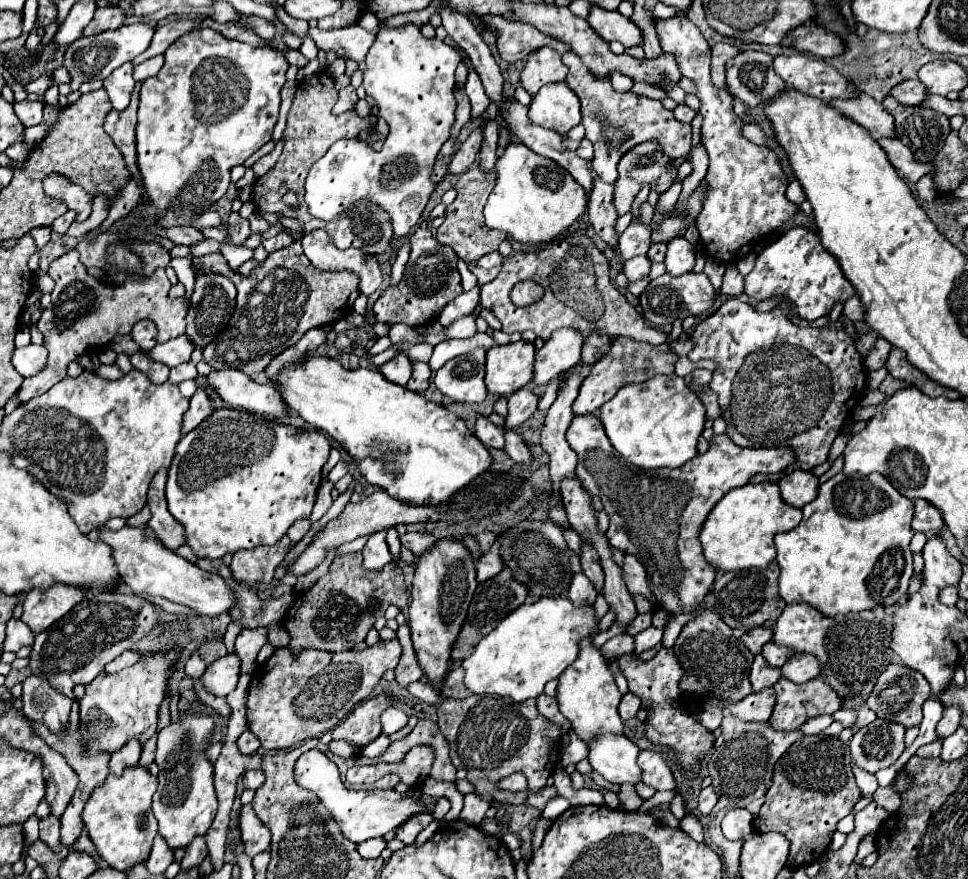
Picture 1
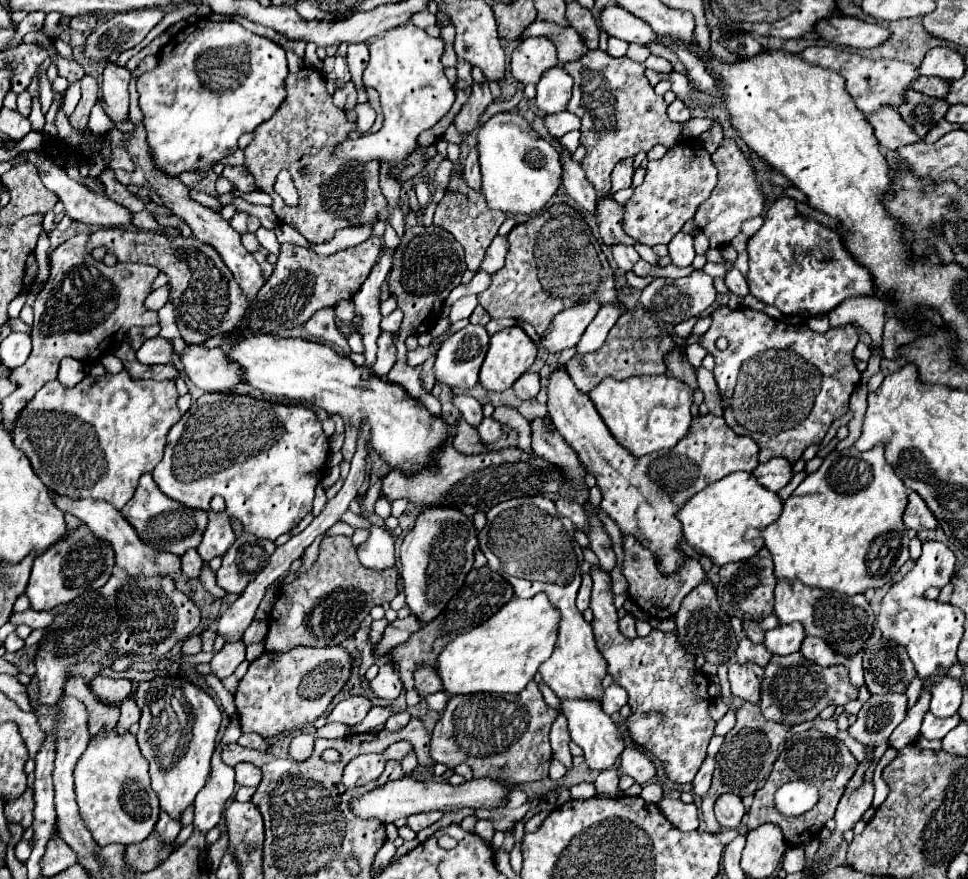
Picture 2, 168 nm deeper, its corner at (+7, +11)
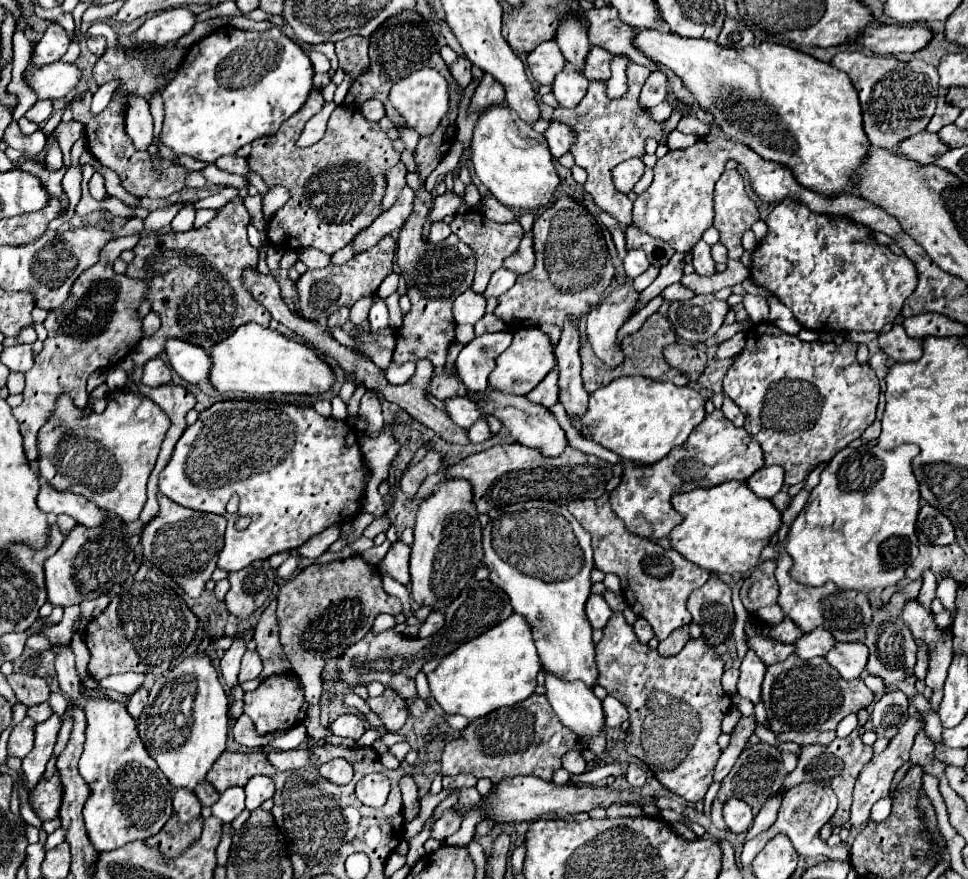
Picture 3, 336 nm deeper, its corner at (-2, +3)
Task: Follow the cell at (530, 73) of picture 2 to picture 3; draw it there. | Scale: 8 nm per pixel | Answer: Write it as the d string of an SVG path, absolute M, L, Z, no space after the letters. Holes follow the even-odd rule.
M555 40L539 44L527 58L527 66L539 84L553 84L555 76L565 68L565 58Z

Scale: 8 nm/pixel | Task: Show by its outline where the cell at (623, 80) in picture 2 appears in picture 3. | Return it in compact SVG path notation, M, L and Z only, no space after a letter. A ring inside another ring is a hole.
M629 62L629 66L633 68L633 76L629 76L629 92L619 98L619 100L609 100L606 94L606 83L590 81L587 90L587 96L581 100L579 106L571 108L571 110L555 110L553 112L553 120L555 122L561 122L561 124L567 124L573 134L575 134L575 142L571 146L571 154L575 158L575 164L585 168L589 178L587 178L587 184L585 184L585 190L593 196L595 204L611 214L621 226L631 226L633 220L631 220L631 208L633 208L633 202L621 194L619 190L615 190L613 186L613 178L611 178L611 172L617 164L621 164L623 160L629 160L633 156L641 156L645 150L645 140L647 138L655 138L655 140L661 140L661 126L663 124L655 124L649 116L649 112L645 108L639 106L637 98L639 98L639 92L645 84L645 80L649 78L651 70L645 68L645 66L639 66L635 62Z

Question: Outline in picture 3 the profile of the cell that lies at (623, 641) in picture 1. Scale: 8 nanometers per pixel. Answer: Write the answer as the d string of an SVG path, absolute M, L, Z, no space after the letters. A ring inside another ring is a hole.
M637 618L637 622L633 624L633 630L635 630L637 638L639 638L643 644L647 644L647 642L653 638L651 626L649 626L649 624L647 624L647 620L643 620L643 618Z

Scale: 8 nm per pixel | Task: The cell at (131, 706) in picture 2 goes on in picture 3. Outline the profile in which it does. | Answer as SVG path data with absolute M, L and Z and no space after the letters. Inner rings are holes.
M139 688L139 690L131 696L131 700L129 700L129 704L127 704L127 712L129 712L133 718L139 718L139 714L143 712L143 708L145 708L145 704L147 704L147 696L149 696L149 690L147 690L147 688Z

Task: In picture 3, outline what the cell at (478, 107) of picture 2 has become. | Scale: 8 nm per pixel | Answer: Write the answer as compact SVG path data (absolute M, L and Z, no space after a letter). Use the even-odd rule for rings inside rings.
M485 72L481 78L481 84L473 94L471 110L483 112L483 108L489 108L491 104L503 104L503 102L505 102L505 88L491 74Z

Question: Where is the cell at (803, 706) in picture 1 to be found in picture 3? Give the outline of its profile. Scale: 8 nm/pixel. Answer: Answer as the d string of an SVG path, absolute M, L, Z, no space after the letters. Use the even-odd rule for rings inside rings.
M791 654L787 660L767 666L761 694L767 710L767 722L773 732L835 730L847 714L855 714L861 708L867 708L873 698L873 692L861 678L847 682L825 658L801 660L797 654Z

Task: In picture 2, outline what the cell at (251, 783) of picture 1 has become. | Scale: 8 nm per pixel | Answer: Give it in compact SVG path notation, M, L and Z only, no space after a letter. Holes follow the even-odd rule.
M240 762L240 764L234 766L234 770L236 770L236 784L240 784L240 786L252 786L252 788L256 788L260 784L262 772L254 764Z

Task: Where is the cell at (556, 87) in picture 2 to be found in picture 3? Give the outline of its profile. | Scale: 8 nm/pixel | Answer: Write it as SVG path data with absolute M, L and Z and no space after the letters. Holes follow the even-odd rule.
M565 66L553 82L553 94L563 108L575 108L587 94L589 80L573 66Z

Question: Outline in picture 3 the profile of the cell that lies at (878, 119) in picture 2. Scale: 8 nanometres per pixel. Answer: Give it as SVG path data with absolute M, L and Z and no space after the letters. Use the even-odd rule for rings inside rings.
M921 132L917 136L911 136L911 140L905 140L903 144L899 144L899 152L919 164L933 164L947 150L949 146L941 142L937 134L931 134L931 132Z

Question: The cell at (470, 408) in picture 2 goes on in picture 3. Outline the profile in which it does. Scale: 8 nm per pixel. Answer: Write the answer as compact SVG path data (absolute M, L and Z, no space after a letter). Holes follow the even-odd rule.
M459 396L457 398L447 398L445 400L445 412L461 428L469 428L481 416L479 410L475 408L473 400L469 400L467 396L463 396L463 398L459 398Z

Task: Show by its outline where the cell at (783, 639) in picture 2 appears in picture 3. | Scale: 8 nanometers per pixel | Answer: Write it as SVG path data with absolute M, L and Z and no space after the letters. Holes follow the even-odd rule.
M815 628L813 632L805 634L803 640L795 642L795 648L797 648L795 652L803 660L809 660L809 658L815 658L815 656L825 656L831 648L835 648L835 644L837 642L827 628Z

